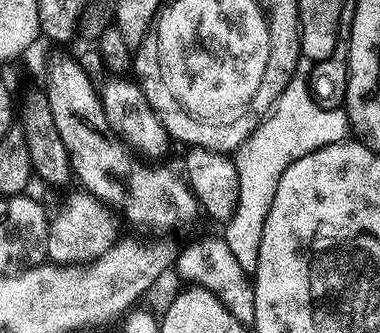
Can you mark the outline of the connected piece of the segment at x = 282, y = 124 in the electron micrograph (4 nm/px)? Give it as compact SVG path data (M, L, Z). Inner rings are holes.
M303 73L293 74L286 88L278 96L272 109L265 115L261 126L234 151L236 172L236 193L234 206L239 210L267 210L270 212L268 198L274 200L278 180L294 160L315 150L321 150L335 142L343 142L349 137L348 114L343 109L327 110L312 99L308 82Z

